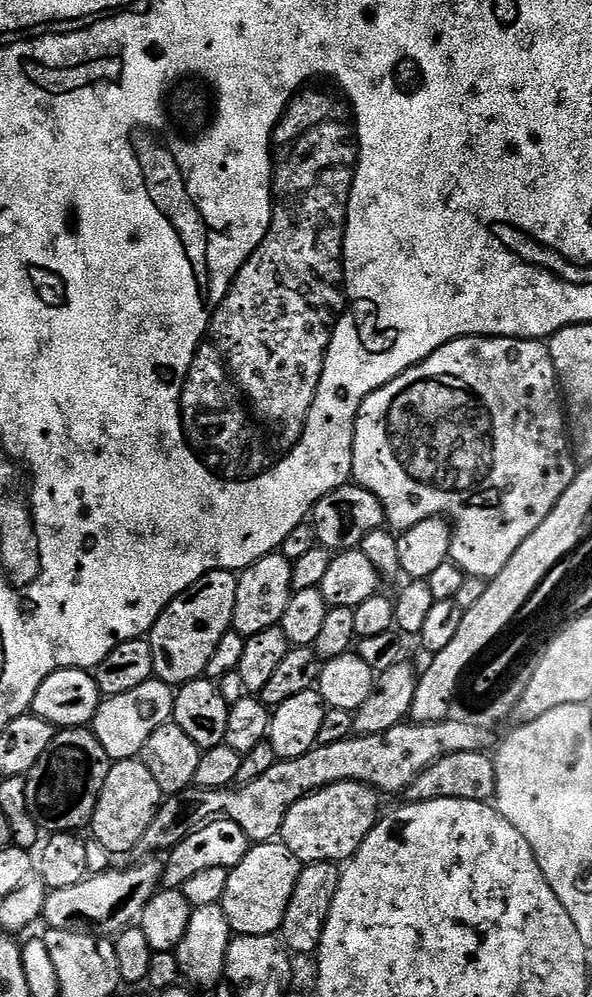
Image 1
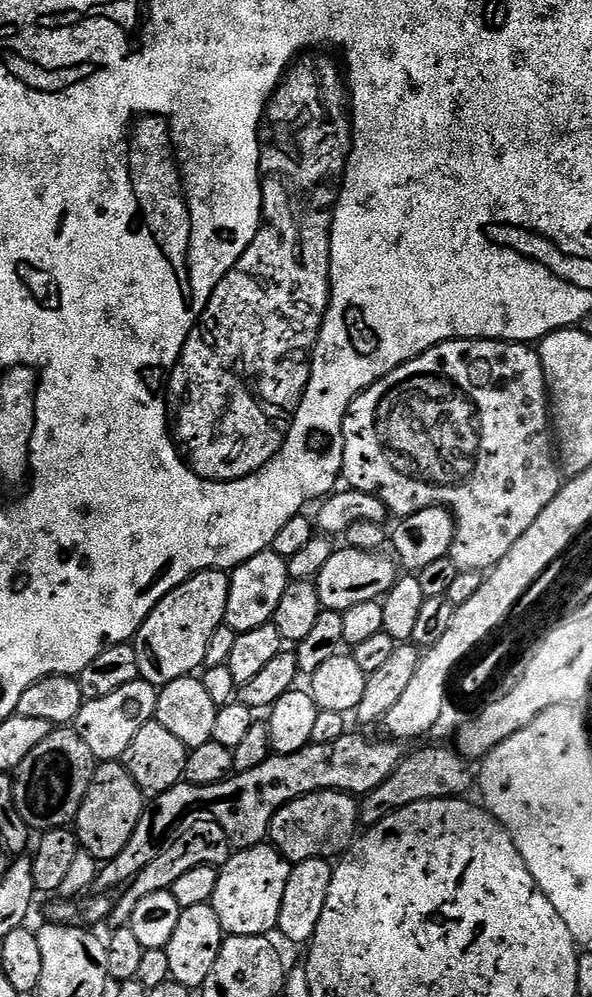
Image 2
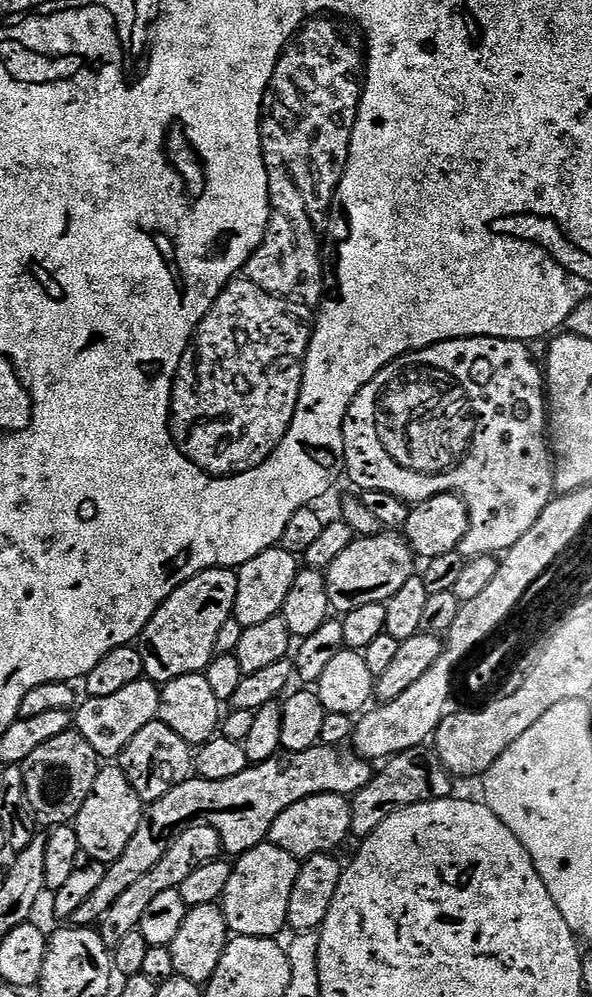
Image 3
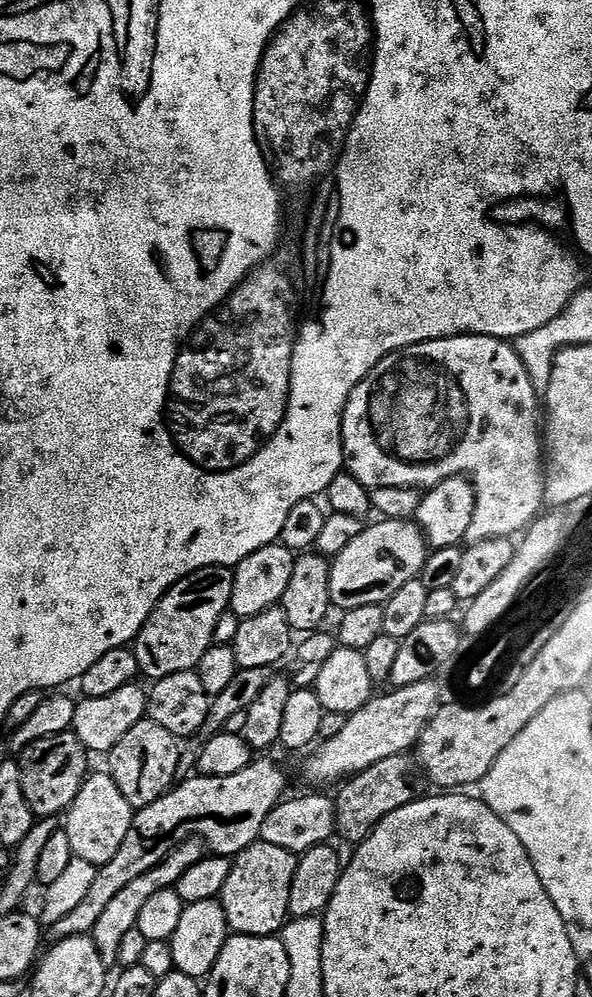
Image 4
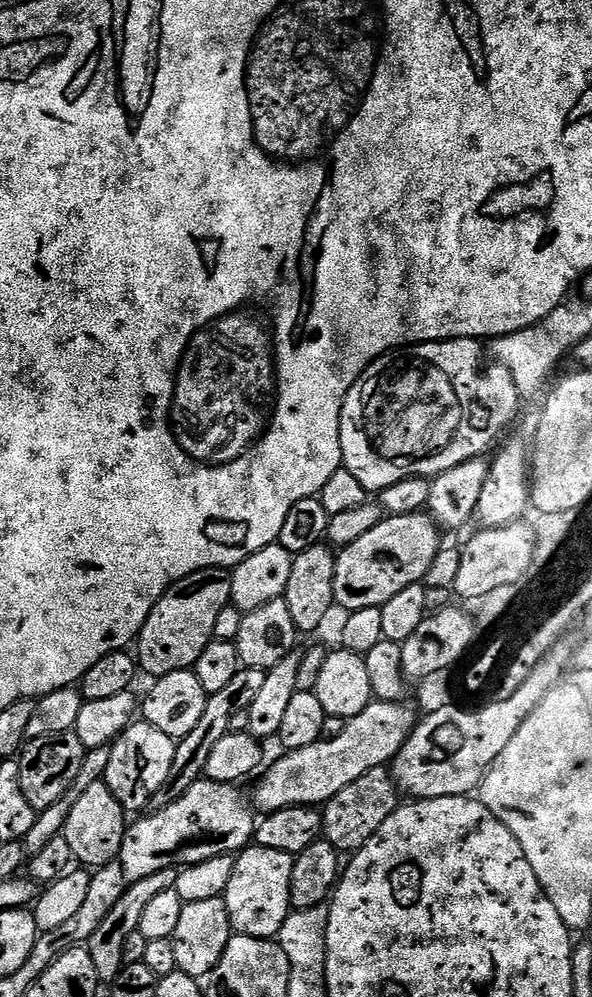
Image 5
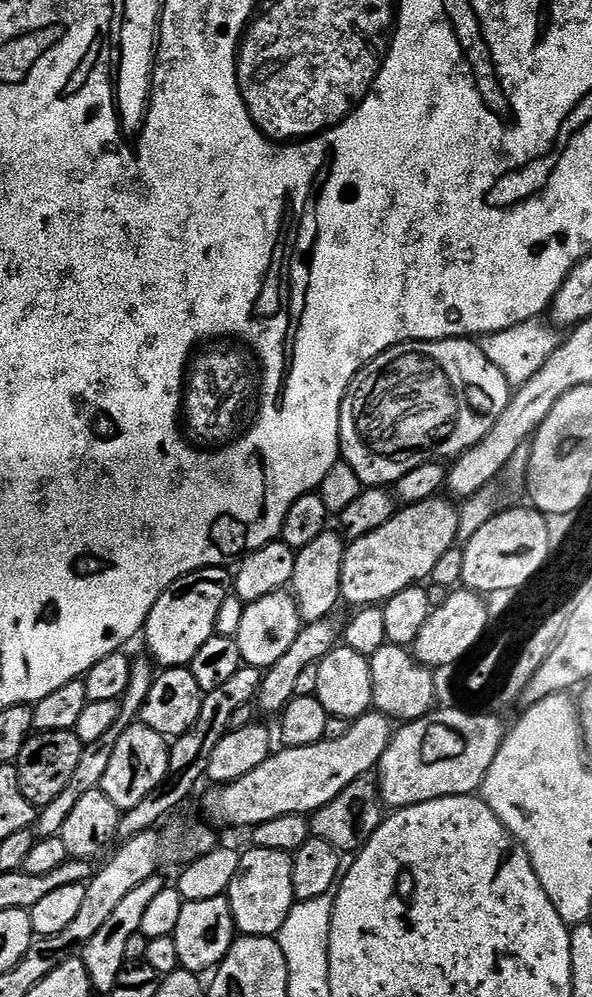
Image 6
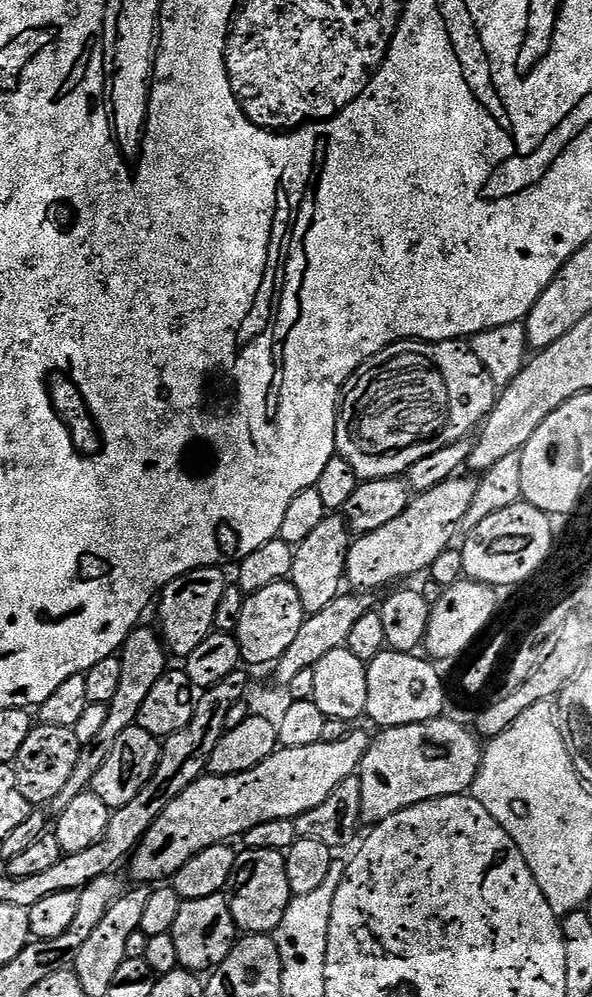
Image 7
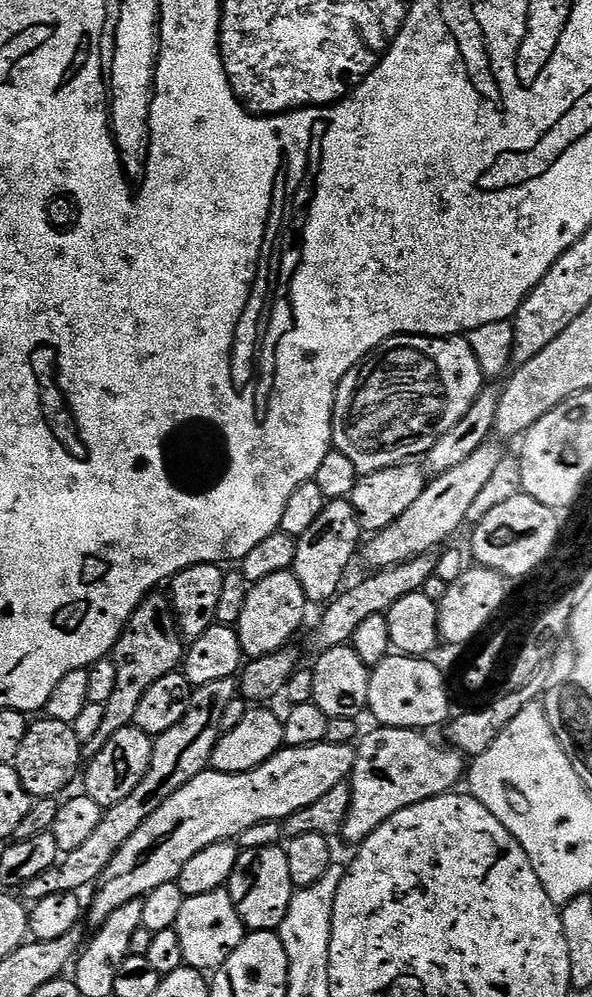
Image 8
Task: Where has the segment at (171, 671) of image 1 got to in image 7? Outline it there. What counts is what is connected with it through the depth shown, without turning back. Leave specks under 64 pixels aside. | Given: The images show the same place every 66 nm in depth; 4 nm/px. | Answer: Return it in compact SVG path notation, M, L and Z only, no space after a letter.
M212 565L210 567L196 568L194 571L179 576L165 587L160 594L158 600L158 608L160 604L160 632L165 645L173 655L180 655L181 658L187 658L191 653L202 644L205 638L213 633L214 615L217 614L218 603L222 600L222 596L228 587L226 576L222 572L221 567Z

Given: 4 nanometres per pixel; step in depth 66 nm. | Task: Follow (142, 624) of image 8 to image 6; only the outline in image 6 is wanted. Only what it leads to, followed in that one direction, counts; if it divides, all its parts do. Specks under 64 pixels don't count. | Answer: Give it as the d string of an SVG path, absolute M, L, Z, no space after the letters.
M136 658L132 660L130 686L126 686L126 694L123 700L119 701L120 713L114 722L114 726L110 726L110 730L106 730L106 734L102 734L102 738L84 745L82 758L78 762L78 770L74 770L74 778L70 778L70 782L66 782L66 790L62 790L62 794L58 794L58 798L54 798L54 802L43 805L39 809L34 825L37 837L60 835L66 818L70 818L74 805L81 800L82 794L99 788L102 782L102 774L106 774L106 769L110 767L110 757L114 755L114 746L118 746L118 738L122 738L126 729L131 724L137 723L138 717L141 715L143 704L146 702L147 694L150 693L153 684L154 671L152 672L152 668L154 669L154 664L151 659L138 660Z

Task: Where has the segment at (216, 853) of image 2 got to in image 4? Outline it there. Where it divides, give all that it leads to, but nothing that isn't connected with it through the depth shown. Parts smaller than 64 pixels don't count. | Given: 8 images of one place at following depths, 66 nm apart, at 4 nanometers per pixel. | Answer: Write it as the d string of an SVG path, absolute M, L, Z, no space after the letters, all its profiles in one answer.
M203 843L181 844L163 862L154 866L154 870L146 870L146 874L142 874L142 878L134 878L134 882L130 882L130 886L124 887L111 900L110 906L106 906L105 912L102 913L102 918L98 918L98 926L94 926L94 930L90 933L94 946L104 959L105 965L116 964L118 946L122 946L122 937L130 934L130 930L136 928L138 914L142 914L142 906L146 906L146 901L154 894L158 894L158 890L175 888L176 883L182 878L182 874L186 874L186 870L190 870L190 866L194 866L199 860L204 859L205 855L206 848Z

